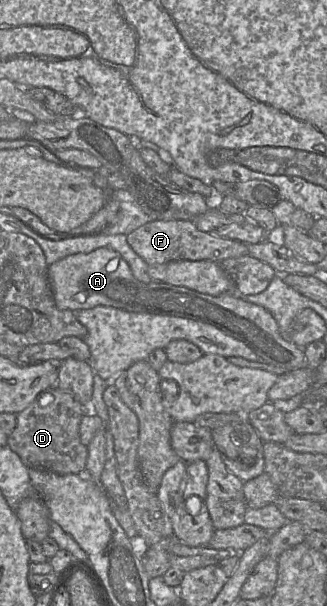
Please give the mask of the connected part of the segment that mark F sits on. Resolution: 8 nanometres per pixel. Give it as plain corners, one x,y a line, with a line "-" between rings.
153,220
126,235
131,248
148,265
176,260
209,260
220,263
228,258
248,255
245,243
200,231
192,220

